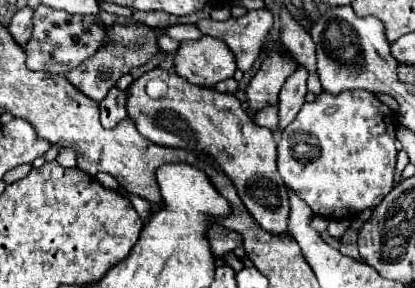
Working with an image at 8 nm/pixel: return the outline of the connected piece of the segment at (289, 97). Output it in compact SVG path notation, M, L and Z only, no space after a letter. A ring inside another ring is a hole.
M300 67L282 85L282 91L278 95L278 101L280 101L278 103L280 105L280 131L284 131L292 123L292 119L296 117L296 113L304 105L306 79L308 79L308 71L304 67Z

